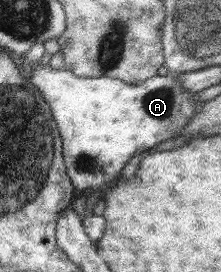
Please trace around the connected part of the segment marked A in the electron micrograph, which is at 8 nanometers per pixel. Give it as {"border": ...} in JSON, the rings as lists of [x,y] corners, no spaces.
{"border":[[[33,64],[27,77],[28,82],[37,88],[47,102],[51,116],[55,121],[62,140],[62,158],[74,189],[99,188],[107,190],[119,178],[121,168],[128,159],[141,151],[163,141],[179,136],[179,131],[187,125],[195,108],[202,106],[203,101],[196,101],[190,91],[185,91],[176,81],[175,74],[166,76],[155,74],[138,84],[128,84],[120,79],[100,77],[83,79],[63,68],[52,69],[48,64]]]}

